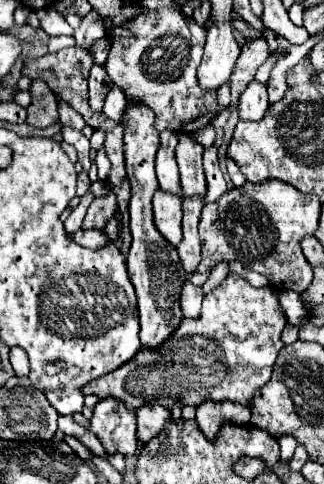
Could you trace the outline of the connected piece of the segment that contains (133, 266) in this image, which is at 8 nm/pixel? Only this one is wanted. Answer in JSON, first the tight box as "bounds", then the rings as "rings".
{"bounds":[124,103,186,349],"rings":[[[132,103],[126,107],[124,117],[124,153],[126,153],[126,173],[132,185],[130,199],[130,231],[132,231],[132,247],[128,251],[126,263],[130,281],[138,295],[140,309],[140,343],[144,349],[160,347],[180,325],[180,291],[186,281],[186,273],[180,265],[180,257],[176,249],[160,237],[154,221],[152,221],[152,197],[158,189],[158,181],[154,175],[154,155],[158,151],[158,131],[154,129],[152,109],[148,111],[140,103]]]}

